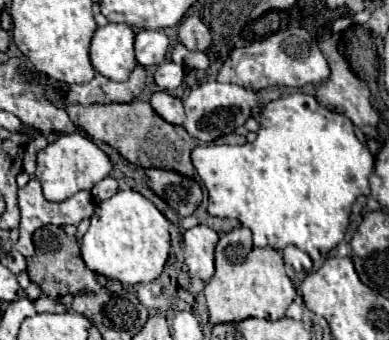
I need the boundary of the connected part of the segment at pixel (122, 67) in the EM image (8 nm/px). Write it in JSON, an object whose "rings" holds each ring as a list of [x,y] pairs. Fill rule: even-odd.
{"rings":[[[106,24],[92,36],[90,60],[96,72],[110,80],[126,80],[136,66],[134,30],[128,24]]]}

